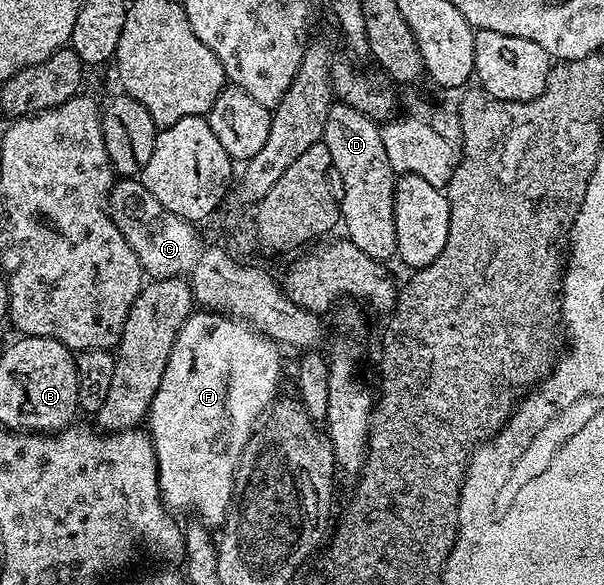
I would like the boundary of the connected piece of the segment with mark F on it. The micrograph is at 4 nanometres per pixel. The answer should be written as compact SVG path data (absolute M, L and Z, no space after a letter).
M209 309L195 310L186 318L172 345L160 389L156 389L148 416L148 434L158 462L158 484L167 508L175 512L195 511L199 515L195 516L206 525L222 523L229 511L231 514L234 474L242 450L255 438L254 426L258 418L265 411L267 414L279 398L282 355L278 350L280 347L275 340L243 323L241 319L220 315Z

